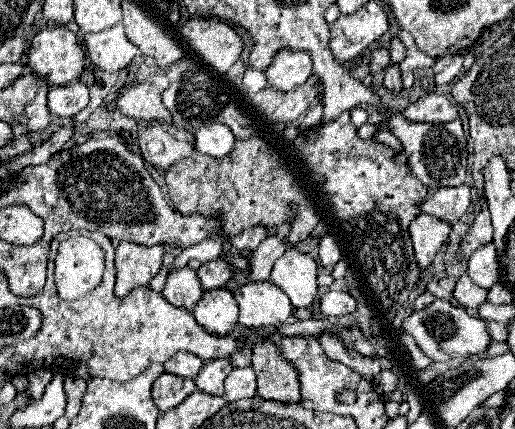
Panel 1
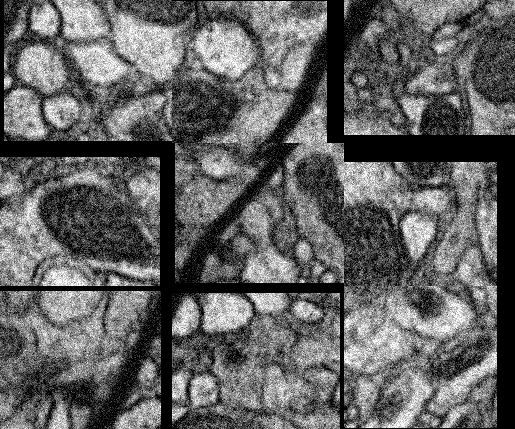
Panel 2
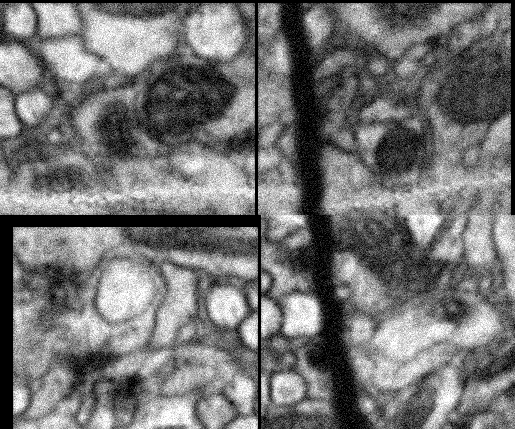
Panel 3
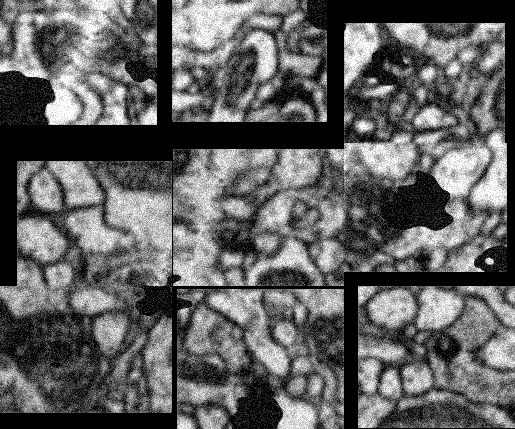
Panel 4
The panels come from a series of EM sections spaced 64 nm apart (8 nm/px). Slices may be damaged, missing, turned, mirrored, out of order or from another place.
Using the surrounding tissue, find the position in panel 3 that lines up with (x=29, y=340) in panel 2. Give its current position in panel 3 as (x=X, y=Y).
(x=81, y=338)

